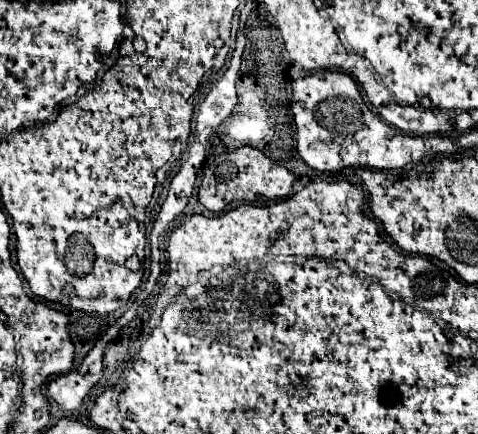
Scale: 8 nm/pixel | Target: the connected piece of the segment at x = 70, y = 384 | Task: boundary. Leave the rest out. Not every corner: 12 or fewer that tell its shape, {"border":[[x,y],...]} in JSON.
{"border":[[97,341],[81,369],[47,385],[51,399],[77,411],[103,377],[107,341]]}

